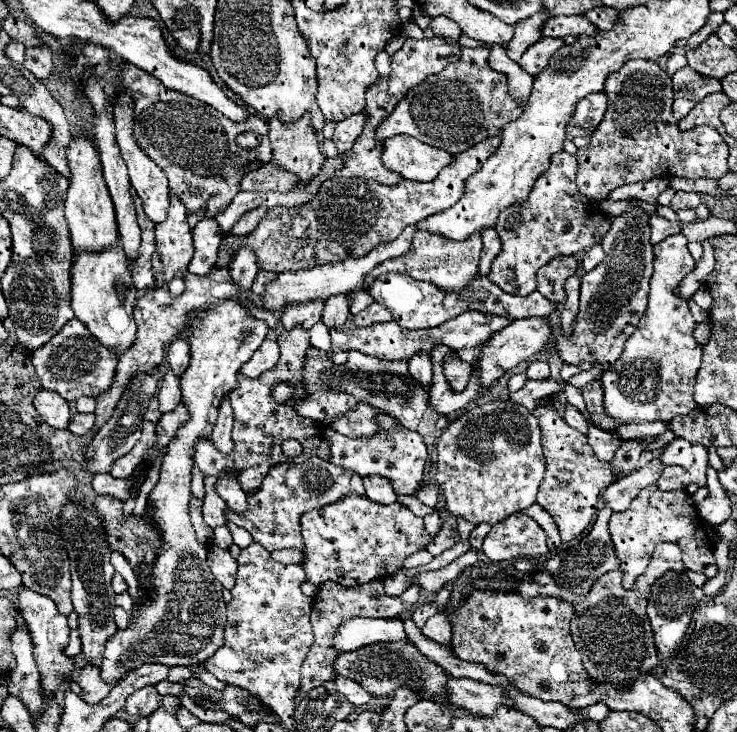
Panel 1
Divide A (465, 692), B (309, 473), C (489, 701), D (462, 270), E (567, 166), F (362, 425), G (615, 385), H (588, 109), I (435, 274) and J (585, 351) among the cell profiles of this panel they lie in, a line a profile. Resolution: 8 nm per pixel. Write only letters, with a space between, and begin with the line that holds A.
A C
B
D I
E
F
G
H
J

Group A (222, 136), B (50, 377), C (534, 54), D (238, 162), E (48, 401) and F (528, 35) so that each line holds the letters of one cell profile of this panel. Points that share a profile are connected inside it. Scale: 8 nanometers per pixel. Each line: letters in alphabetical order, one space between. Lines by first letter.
A D
B
C
E
F

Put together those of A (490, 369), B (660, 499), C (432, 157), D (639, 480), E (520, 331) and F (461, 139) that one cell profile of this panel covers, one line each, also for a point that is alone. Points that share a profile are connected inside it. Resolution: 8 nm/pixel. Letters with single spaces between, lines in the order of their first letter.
A E
B
C
D
F

